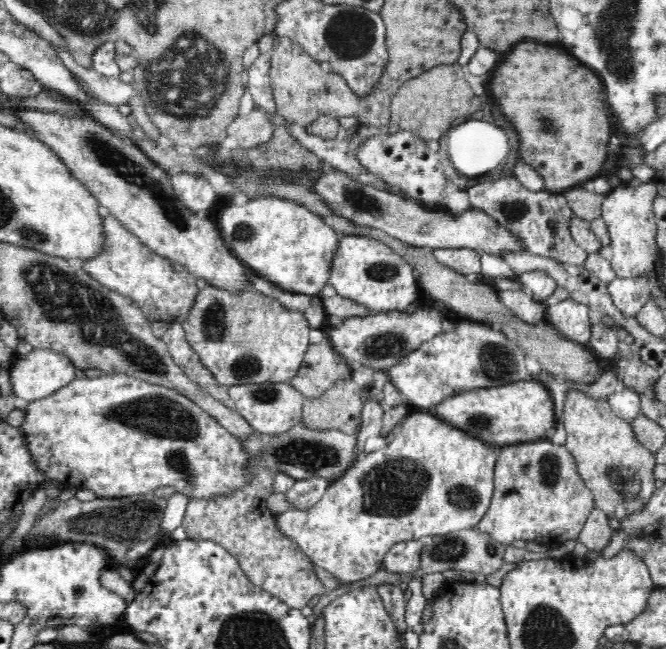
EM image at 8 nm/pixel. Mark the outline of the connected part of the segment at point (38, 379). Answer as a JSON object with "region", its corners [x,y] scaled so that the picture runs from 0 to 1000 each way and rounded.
{"region":[[[50,536],[36,549],[27,547],[21,559],[12,564],[20,607],[35,621],[69,613],[114,584],[113,565],[111,558],[105,556],[98,545],[75,538]]]}

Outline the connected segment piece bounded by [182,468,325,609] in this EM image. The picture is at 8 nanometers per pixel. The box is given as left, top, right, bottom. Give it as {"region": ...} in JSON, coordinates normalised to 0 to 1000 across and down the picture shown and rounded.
{"region":[[[396,721],[378,746],[351,755],[342,764],[284,770],[273,810],[282,829],[309,831],[333,840],[357,864],[375,897],[437,935],[452,938],[471,918],[483,920],[486,901],[474,889],[467,861],[447,837],[413,814],[411,790],[402,783],[401,767],[411,760],[407,746],[414,732],[411,724]]]}

